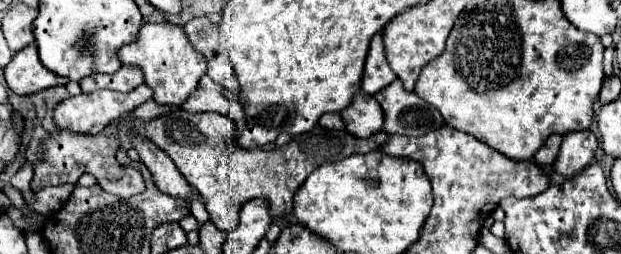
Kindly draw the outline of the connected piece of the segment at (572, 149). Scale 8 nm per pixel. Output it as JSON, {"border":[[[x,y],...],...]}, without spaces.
{"border":[[[591,129],[565,133],[561,153],[553,169],[565,177],[573,177],[591,163],[591,159],[595,157],[595,149],[597,149],[597,135]]]}

